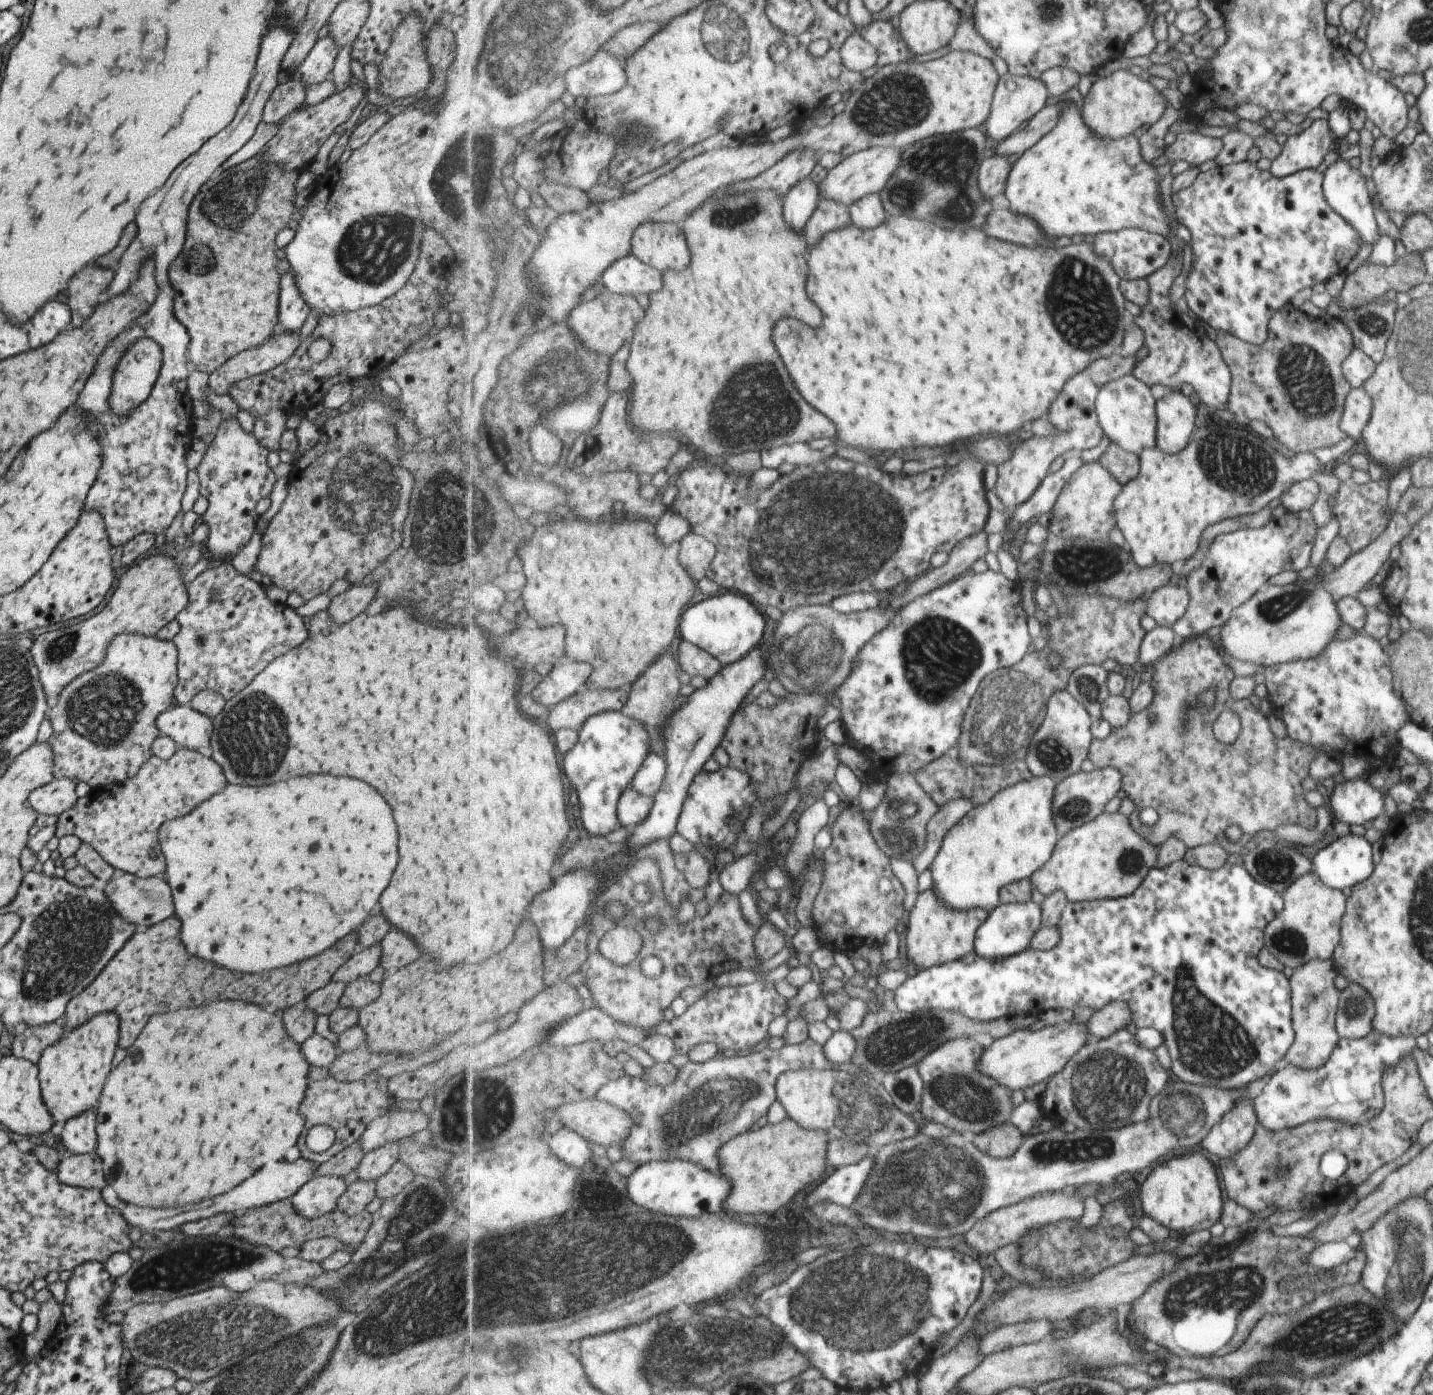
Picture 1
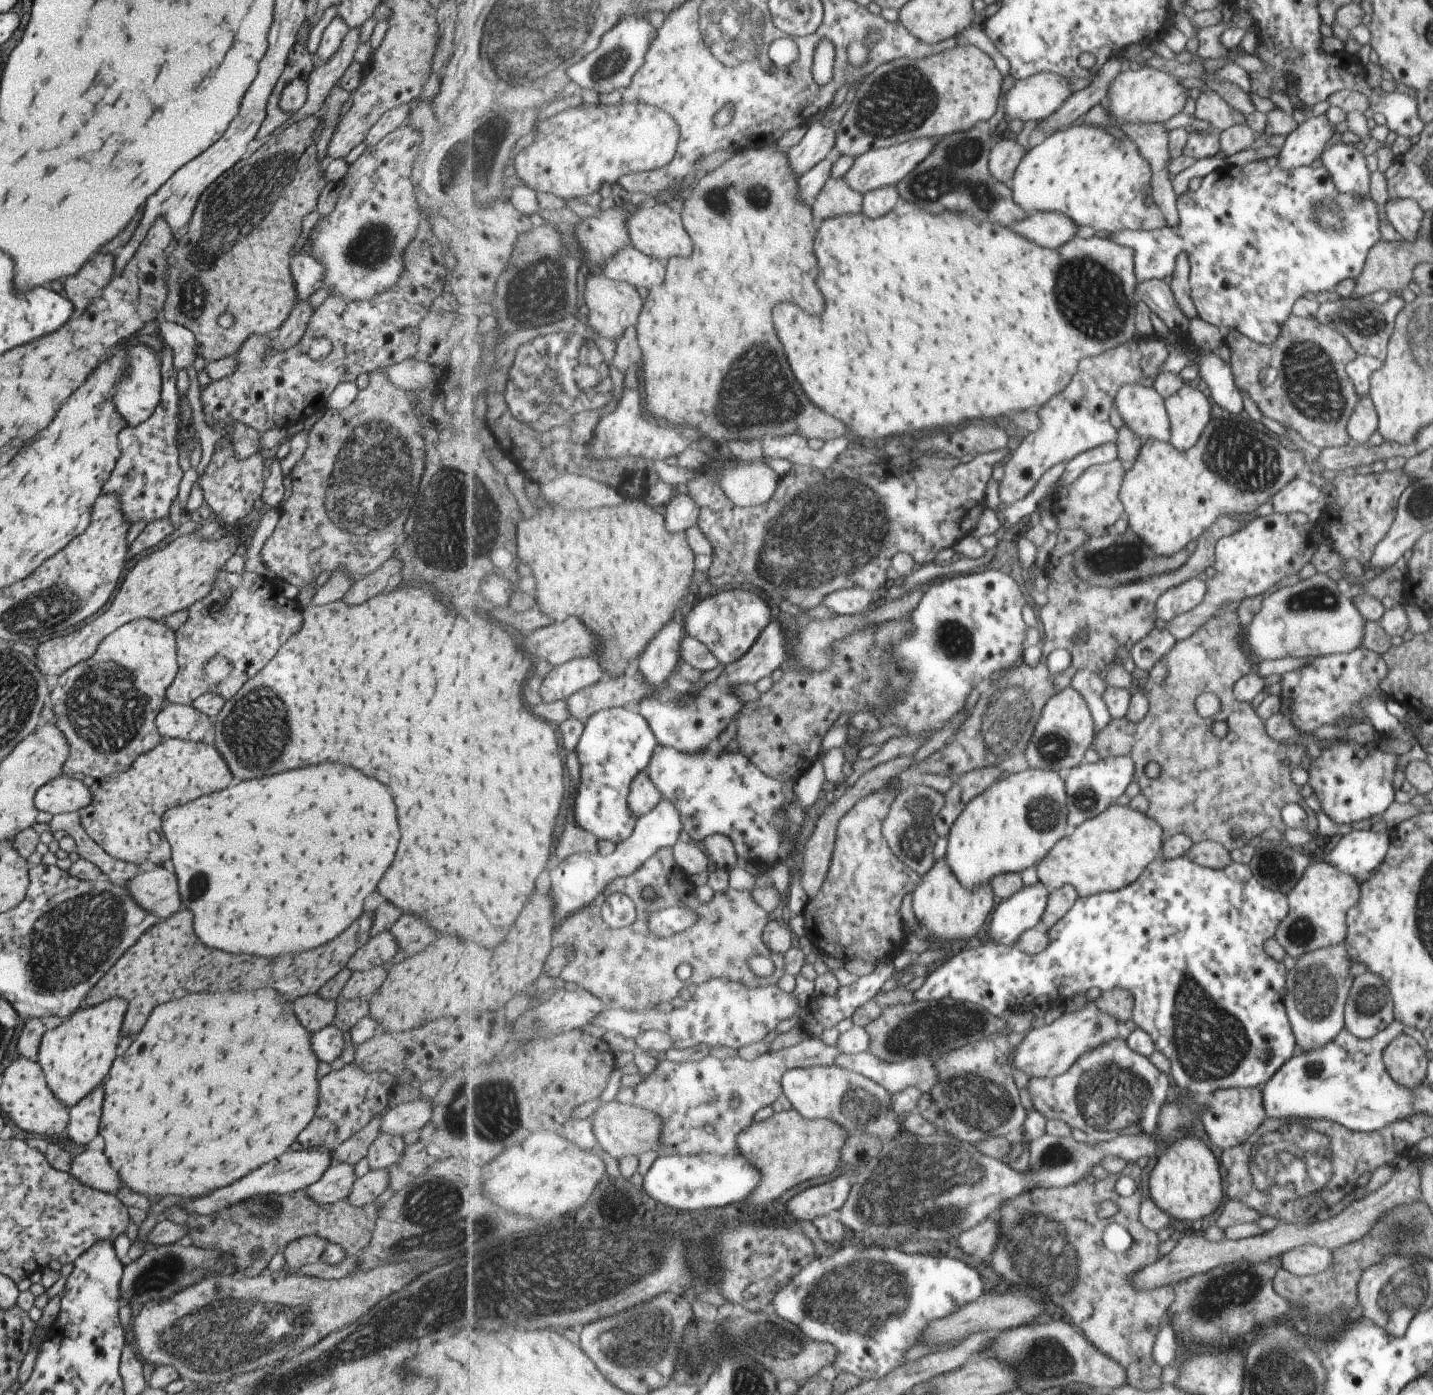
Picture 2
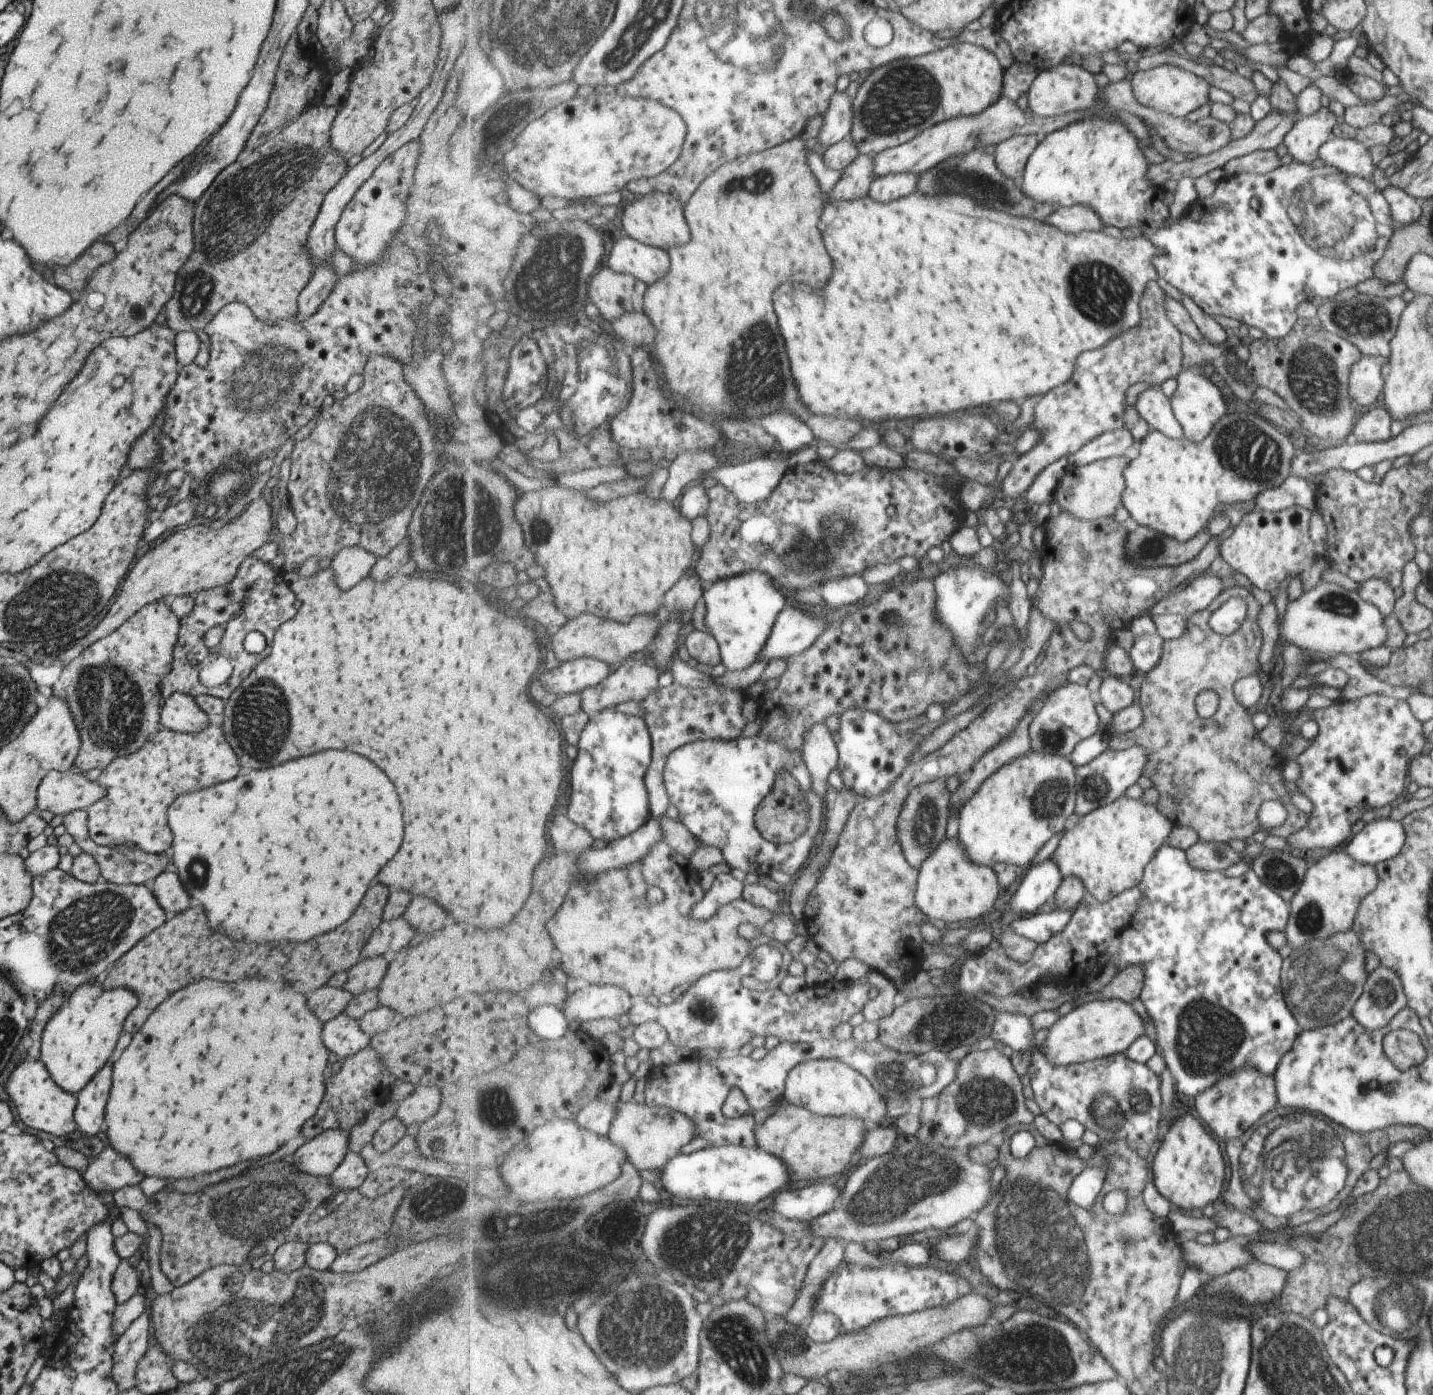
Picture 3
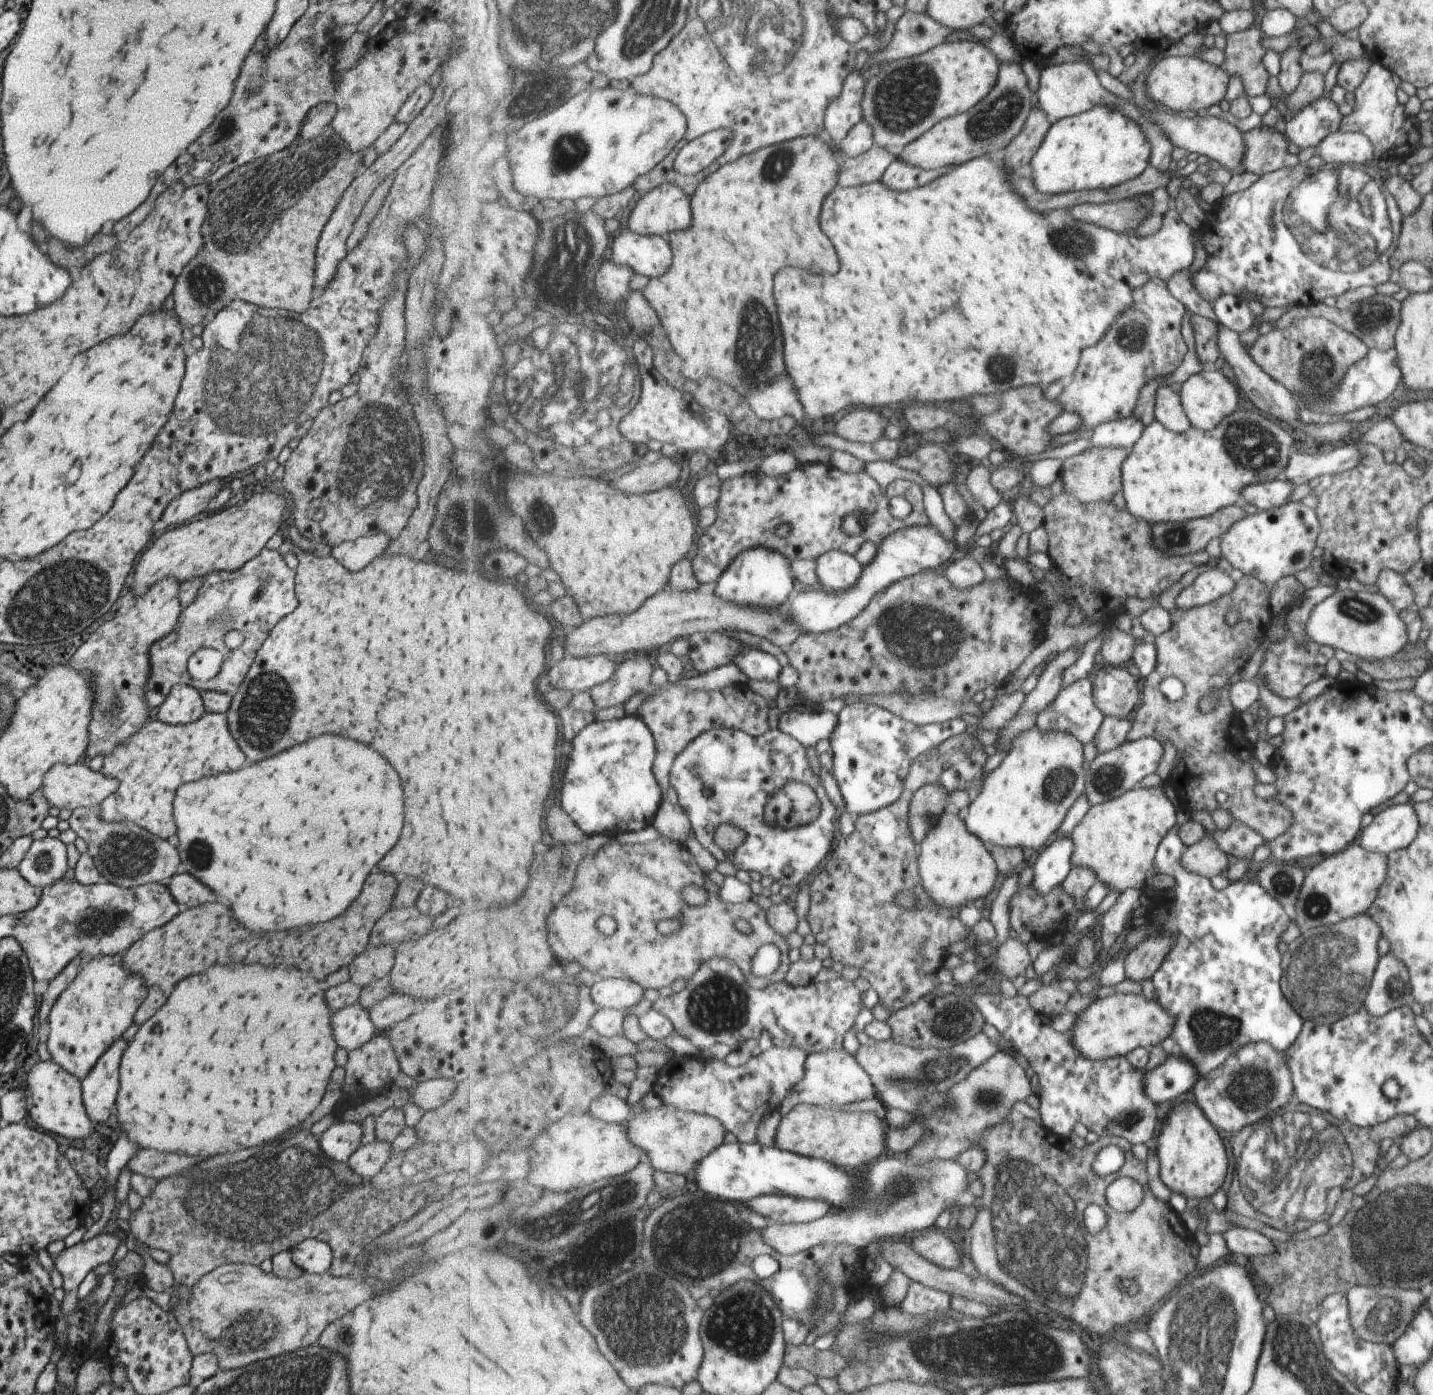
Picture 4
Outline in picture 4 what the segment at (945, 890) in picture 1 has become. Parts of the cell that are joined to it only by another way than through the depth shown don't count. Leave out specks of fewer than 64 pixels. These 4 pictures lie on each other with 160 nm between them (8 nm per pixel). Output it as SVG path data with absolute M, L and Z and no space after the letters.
M1036 724L1012 742L1011 750L1000 765L987 774L981 794L974 798L964 812L968 829L989 848L995 845L1010 849L1021 848L1026 854L1029 850L1046 848L1056 838L1055 834L1061 828L1069 808L1086 792L1087 768L1083 766L1086 762L1083 757L1083 743L1074 734L1046 732Z

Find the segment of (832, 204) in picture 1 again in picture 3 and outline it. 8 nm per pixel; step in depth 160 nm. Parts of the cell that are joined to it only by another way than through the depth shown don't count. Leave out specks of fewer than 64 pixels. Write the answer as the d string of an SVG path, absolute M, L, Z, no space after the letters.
M860 155L842 172L835 190L825 196L827 203L835 200L855 200L870 194L870 188L876 178L874 155Z

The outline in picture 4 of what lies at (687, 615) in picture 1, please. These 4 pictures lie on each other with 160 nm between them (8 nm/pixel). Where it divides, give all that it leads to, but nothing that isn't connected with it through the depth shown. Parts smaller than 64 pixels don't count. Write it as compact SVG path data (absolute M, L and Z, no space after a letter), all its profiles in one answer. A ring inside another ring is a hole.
M757 547L737 557L725 569L717 582L715 593L738 605L757 605L759 608L780 609L786 606L799 591L799 585L792 575L792 562L781 551L769 547ZM747 648L734 662L749 679L767 680L778 684L784 669L775 656L753 648Z

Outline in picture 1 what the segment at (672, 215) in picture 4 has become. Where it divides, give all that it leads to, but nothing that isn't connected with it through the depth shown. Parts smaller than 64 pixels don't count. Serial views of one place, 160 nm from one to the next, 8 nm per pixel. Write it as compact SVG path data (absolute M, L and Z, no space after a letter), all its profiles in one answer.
M657 221L641 225L632 238L632 252L643 262L658 268L661 272L666 270L685 270L691 264L691 252L687 246L685 232L681 229L683 224Z

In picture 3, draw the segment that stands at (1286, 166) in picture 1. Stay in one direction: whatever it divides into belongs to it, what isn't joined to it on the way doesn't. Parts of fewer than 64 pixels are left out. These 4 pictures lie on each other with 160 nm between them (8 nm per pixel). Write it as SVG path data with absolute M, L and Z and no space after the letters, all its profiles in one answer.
M1320 106L1313 114L1299 117L1284 134L1282 143L1292 160L1309 165L1317 158L1317 148L1328 140L1335 130L1335 115L1328 107Z

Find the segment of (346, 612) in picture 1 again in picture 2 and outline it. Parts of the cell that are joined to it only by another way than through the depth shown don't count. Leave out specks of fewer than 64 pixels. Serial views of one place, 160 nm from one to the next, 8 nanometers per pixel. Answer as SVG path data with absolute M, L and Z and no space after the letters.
M391 556L381 566L353 582L343 596L344 602L347 602L347 604L361 604L361 602L369 600L371 596L379 594L385 588L389 576L397 574L400 568L401 561Z

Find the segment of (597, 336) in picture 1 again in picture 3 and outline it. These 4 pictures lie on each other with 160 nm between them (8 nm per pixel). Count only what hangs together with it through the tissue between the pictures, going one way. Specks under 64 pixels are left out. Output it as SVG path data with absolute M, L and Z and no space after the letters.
M609 265L604 266L589 285L589 302L599 310L599 320L603 322L625 316L633 310L633 292L635 293L636 276L618 273Z

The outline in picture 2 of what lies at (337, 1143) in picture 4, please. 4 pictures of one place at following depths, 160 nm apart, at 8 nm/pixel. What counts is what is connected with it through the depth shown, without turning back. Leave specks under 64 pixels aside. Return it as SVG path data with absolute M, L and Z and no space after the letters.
M325 1147L302 1148L301 1150L295 1150L295 1152L285 1152L281 1158L275 1158L273 1162L267 1162L267 1164L259 1166L257 1170L253 1170L251 1174L247 1174L245 1178L233 1182L231 1186L219 1188L219 1190L215 1190L213 1194L209 1194L207 1198L193 1200L193 1202L189 1202L185 1208L189 1210L188 1213L208 1215L255 1195L289 1194L299 1189L305 1189L310 1184L317 1182L330 1164L331 1152Z

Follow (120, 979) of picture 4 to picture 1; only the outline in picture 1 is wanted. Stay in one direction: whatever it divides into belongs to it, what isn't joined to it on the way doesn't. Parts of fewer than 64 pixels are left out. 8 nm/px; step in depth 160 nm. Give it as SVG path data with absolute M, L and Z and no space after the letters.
M113 1011L97 1014L74 1029L65 1031L65 1036L46 1046L36 1065L43 1104L54 1122L65 1122L68 1118L93 1108L111 1070L111 1058L117 1046L117 1016Z

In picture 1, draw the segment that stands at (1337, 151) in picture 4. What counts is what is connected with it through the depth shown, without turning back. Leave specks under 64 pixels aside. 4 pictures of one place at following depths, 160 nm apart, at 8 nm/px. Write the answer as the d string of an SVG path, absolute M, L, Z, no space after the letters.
M1337 159L1326 166L1323 172L1323 196L1325 202L1354 228L1359 239L1363 242L1375 240L1377 228L1375 228L1375 220L1373 220L1371 200L1369 200L1369 194L1365 190L1365 180L1359 174L1358 169L1351 168L1349 163L1343 159Z

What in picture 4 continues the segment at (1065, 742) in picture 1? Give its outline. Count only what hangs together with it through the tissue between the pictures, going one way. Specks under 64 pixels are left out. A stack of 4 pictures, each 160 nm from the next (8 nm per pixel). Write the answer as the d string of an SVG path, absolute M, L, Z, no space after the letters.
M1084 678L1071 686L1064 687L1060 695L1038 714L1036 724L1046 732L1074 734L1082 743L1087 744L1087 742L1094 742L1105 717L1106 714L1095 701L1095 683L1091 683L1089 678Z

